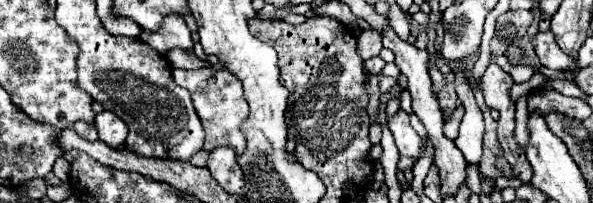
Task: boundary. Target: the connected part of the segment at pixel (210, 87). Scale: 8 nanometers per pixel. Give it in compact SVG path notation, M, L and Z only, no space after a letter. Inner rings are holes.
M202 67L202 69L196 69L196 71L174 69L172 75L174 75L174 81L180 87L186 87L192 95L194 109L196 109L196 113L202 121L204 133L206 133L204 149L212 151L216 147L228 145L236 151L236 155L240 155L246 147L246 139L244 139L240 125L248 117L248 103L242 95L242 83L234 75L230 75L226 69L212 69L212 67Z

